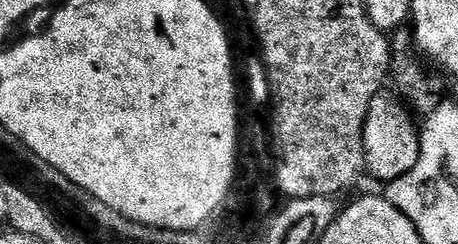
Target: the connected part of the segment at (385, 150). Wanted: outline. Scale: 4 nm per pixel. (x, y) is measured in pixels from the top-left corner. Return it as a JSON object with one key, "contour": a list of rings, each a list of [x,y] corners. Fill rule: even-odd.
{"contour":[[[379,91],[374,101],[370,101],[370,113],[364,126],[364,165],[367,174],[381,179],[384,185],[410,173],[410,169],[418,165],[420,156],[420,131],[418,123],[412,120],[413,112],[399,98],[396,100],[390,91]]]}

